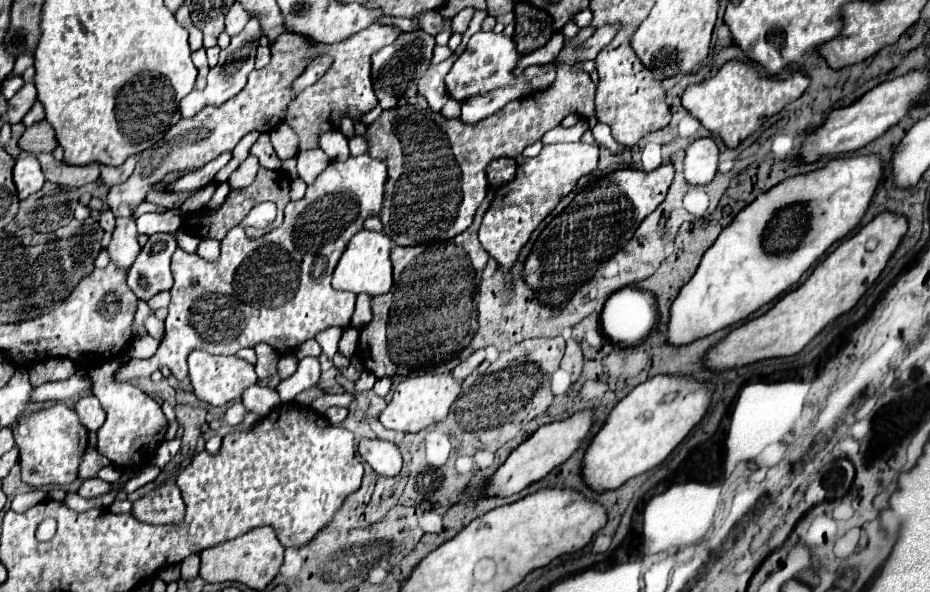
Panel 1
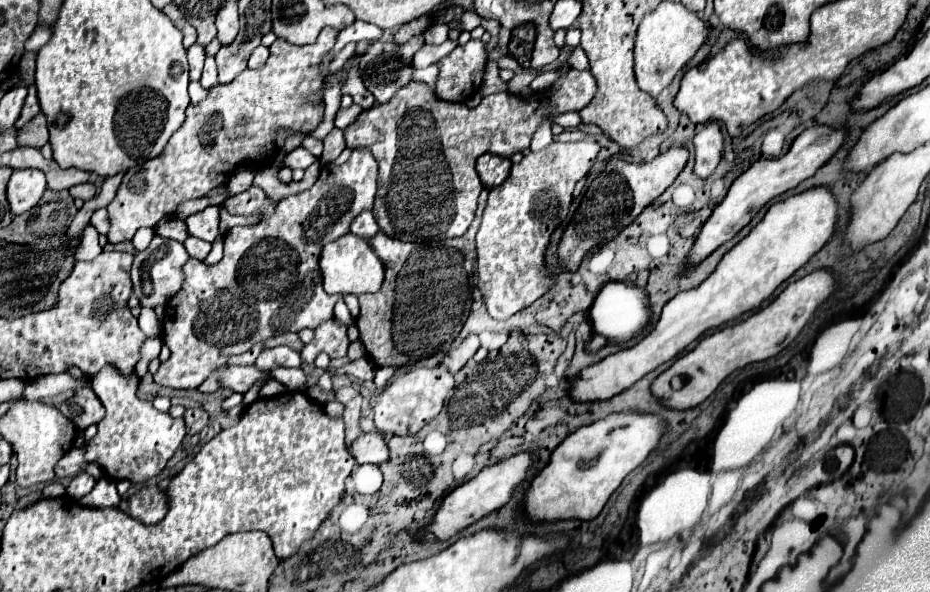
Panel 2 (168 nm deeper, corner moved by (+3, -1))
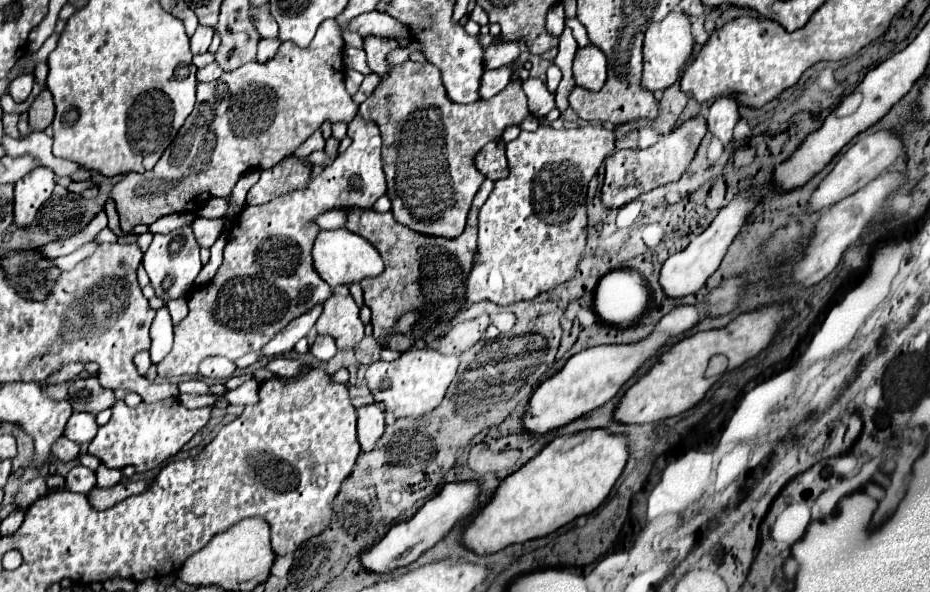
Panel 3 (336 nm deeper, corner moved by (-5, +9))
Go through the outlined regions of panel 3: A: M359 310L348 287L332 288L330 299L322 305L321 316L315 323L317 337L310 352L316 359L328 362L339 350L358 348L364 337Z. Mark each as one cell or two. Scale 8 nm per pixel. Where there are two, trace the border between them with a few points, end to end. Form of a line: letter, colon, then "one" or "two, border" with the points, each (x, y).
A: two, border (317, 335), (329, 335), (334, 341), (337, 351)

